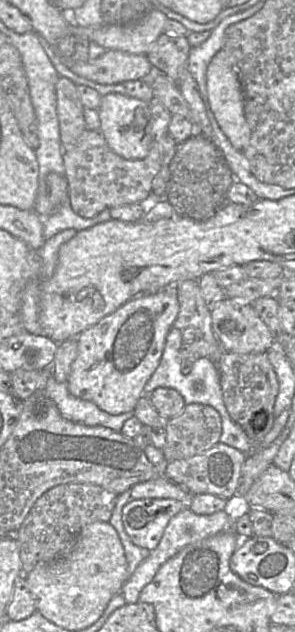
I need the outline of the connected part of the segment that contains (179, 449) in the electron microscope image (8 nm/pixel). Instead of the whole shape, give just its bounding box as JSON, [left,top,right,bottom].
[161,404,221,460]

